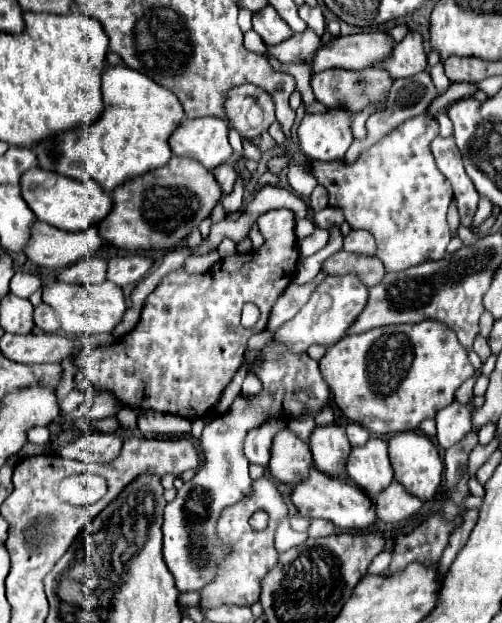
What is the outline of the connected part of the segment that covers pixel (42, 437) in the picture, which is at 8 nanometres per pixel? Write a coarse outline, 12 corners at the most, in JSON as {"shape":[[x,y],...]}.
{"shape":[[34,426],[28,432],[32,444],[46,444],[50,430],[46,426]]}

